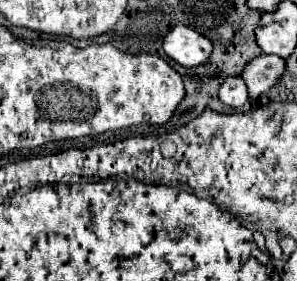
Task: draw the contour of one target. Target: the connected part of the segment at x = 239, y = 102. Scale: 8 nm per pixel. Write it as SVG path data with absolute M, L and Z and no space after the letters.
M228 77L218 89L218 97L228 107L242 107L248 101L248 93L242 77Z

